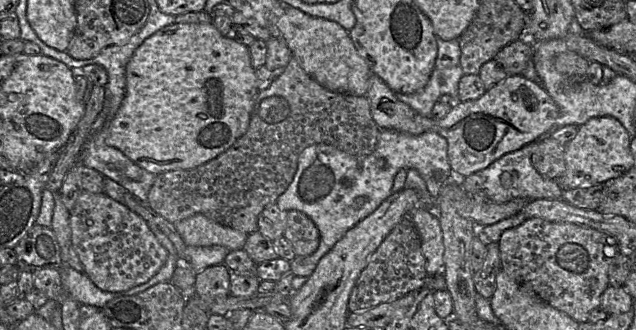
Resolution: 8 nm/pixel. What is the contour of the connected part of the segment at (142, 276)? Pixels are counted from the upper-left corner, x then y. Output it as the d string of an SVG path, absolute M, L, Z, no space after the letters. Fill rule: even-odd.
M82 190L70 212L71 244L84 273L101 290L124 291L150 280L168 258L147 222L104 193Z

